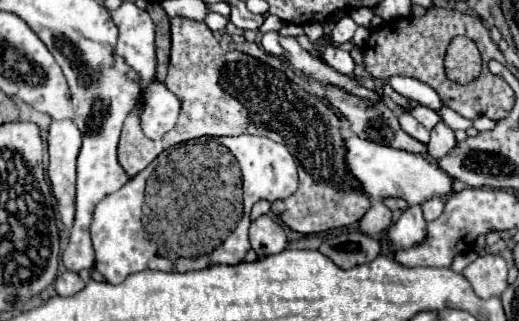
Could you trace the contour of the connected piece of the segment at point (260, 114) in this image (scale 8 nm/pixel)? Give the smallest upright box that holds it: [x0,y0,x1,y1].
[119,17,371,235]

